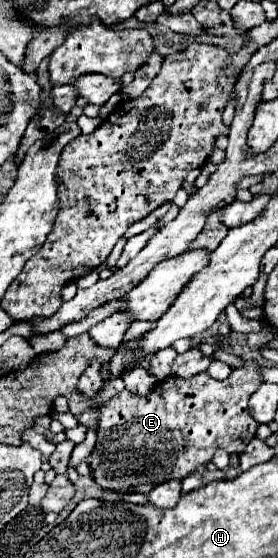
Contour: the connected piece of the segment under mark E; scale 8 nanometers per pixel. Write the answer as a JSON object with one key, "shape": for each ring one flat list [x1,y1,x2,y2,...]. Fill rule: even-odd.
{"shape":[[247,360,241,368,233,370,227,380,219,382,211,378,207,372,201,372,193,378,167,378,153,388,147,398,133,396,129,390,121,390,115,394,103,408,101,420,97,428,97,446,89,456,89,466,95,482,101,488,109,488,113,492,141,492,147,494,151,486,161,484,169,478,185,478,197,466,207,464,213,456,215,448,225,448,229,454,241,452,249,440,255,438,257,422,249,414,249,398,261,386,261,366,255,360]]}

